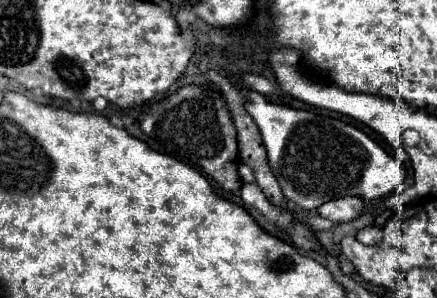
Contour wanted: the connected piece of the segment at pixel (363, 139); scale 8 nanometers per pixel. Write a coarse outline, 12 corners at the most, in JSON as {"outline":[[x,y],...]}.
{"outline":[[244,92],[284,196],[370,202],[400,164],[352,124]]}

